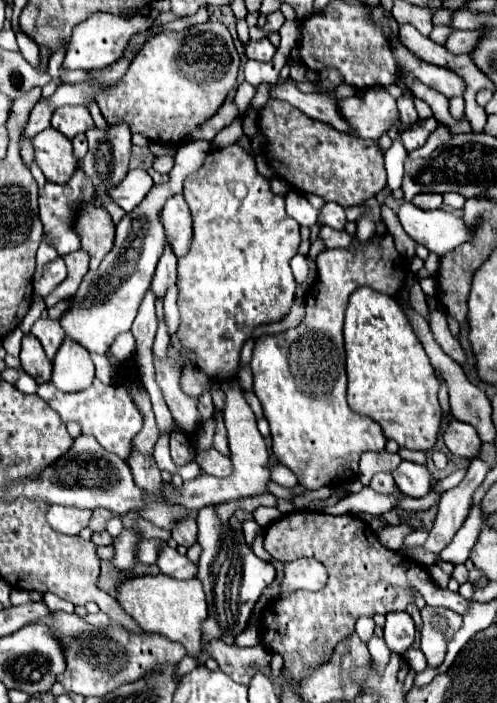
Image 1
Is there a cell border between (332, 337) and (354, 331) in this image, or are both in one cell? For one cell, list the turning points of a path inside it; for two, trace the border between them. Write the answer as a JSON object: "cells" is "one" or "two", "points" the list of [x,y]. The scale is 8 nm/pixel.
{"cells":"two","points":[[344,325],[344,338]]}

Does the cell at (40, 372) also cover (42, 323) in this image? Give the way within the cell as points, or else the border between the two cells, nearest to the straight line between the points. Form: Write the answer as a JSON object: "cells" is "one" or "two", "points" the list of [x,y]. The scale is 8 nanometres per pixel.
{"cells":"two","points":[[30,333],[43,345],[48,359],[52,361]]}

